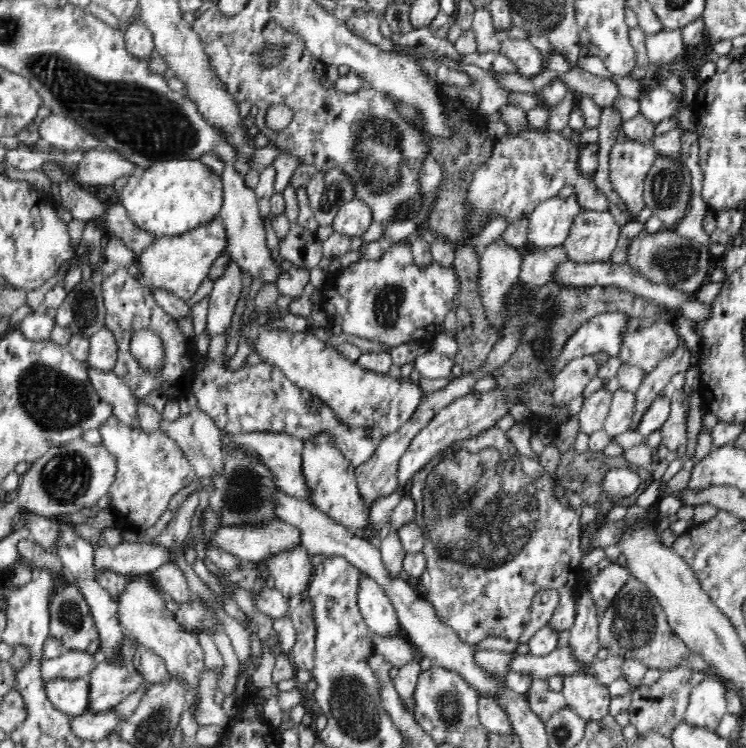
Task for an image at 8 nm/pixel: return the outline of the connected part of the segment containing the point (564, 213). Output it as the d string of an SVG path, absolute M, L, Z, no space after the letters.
M575 193L563 199L552 196L544 200L528 218L527 246L536 249L563 245L581 210Z

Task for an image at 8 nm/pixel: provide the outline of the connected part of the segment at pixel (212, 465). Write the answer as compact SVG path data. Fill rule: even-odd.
M198 406L191 413L187 415L178 416L174 422L168 422L162 418L160 422L160 431L164 431L166 435L170 435L178 445L190 464L194 467L197 479L210 479L214 474L222 472L224 468L224 452L222 450L222 443L220 443L221 431L218 430L214 421Z

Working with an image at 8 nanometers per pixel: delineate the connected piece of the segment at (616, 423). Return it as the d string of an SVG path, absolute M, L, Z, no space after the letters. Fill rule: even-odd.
M619 388L613 393L610 410L604 423L608 436L630 430L635 414L635 393Z

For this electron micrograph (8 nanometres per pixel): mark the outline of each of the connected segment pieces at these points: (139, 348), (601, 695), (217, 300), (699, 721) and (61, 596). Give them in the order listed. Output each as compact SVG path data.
M142 328L136 330L130 338L130 353L136 357L138 363L155 373L163 367L164 347L157 332Z
M574 674L565 676L561 690L566 706L578 713L585 722L600 720L608 715L610 693L608 686L598 682L593 675Z
M230 260L224 274L214 281L214 289L209 295L206 321L206 332L210 337L218 336L230 328L236 302L243 292L242 273L240 267Z
M708 673L690 693L688 706L684 712L684 722L688 723L688 726L715 732L716 725L727 713L727 688L729 686L725 685L719 676Z
M70 583L58 585L51 594L49 610L49 637L58 639L66 651L86 651L92 656L98 652L101 634L95 624L95 618L91 616L91 608L88 606L85 596L76 585Z

